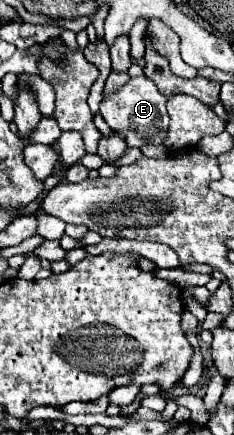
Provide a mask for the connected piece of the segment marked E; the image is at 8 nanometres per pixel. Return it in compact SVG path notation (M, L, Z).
M136 76L126 86L122 86L114 96L104 98L100 104L100 114L106 124L116 130L130 148L146 146L146 144L164 144L168 134L168 112L166 98L158 92L150 78Z

